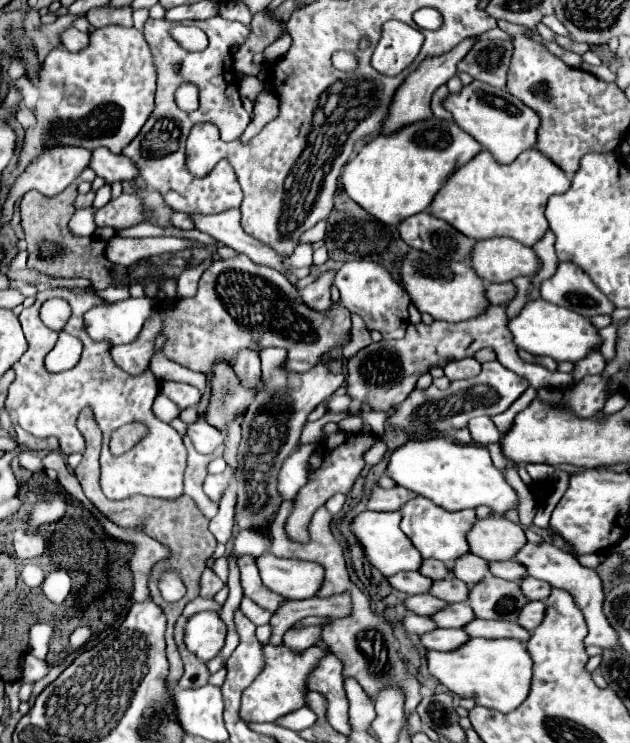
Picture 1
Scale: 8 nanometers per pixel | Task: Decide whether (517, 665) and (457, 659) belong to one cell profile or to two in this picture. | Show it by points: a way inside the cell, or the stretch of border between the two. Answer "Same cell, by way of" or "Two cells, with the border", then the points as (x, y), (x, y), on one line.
Same cell, by way of (488, 667)

